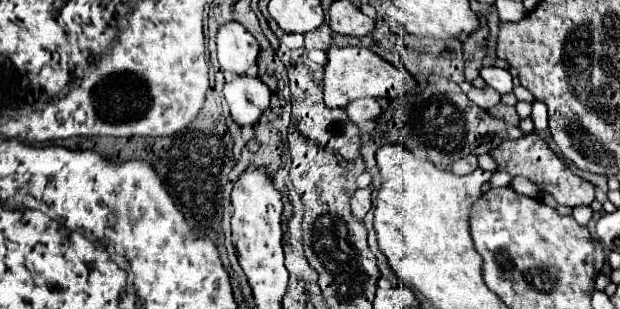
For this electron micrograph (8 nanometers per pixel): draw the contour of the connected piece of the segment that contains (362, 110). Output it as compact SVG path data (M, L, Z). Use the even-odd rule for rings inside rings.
M358 98L356 102L348 104L346 112L354 124L360 124L362 120L376 120L382 114L382 108L374 98Z

